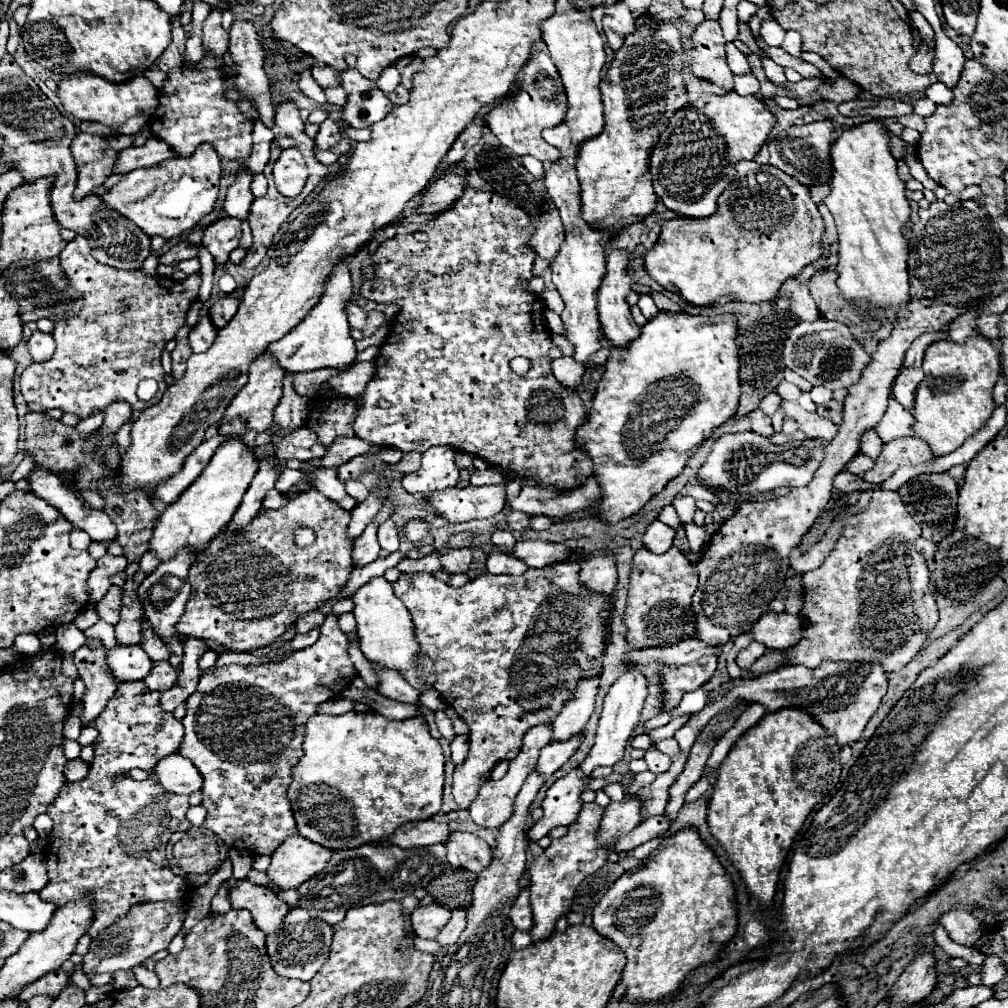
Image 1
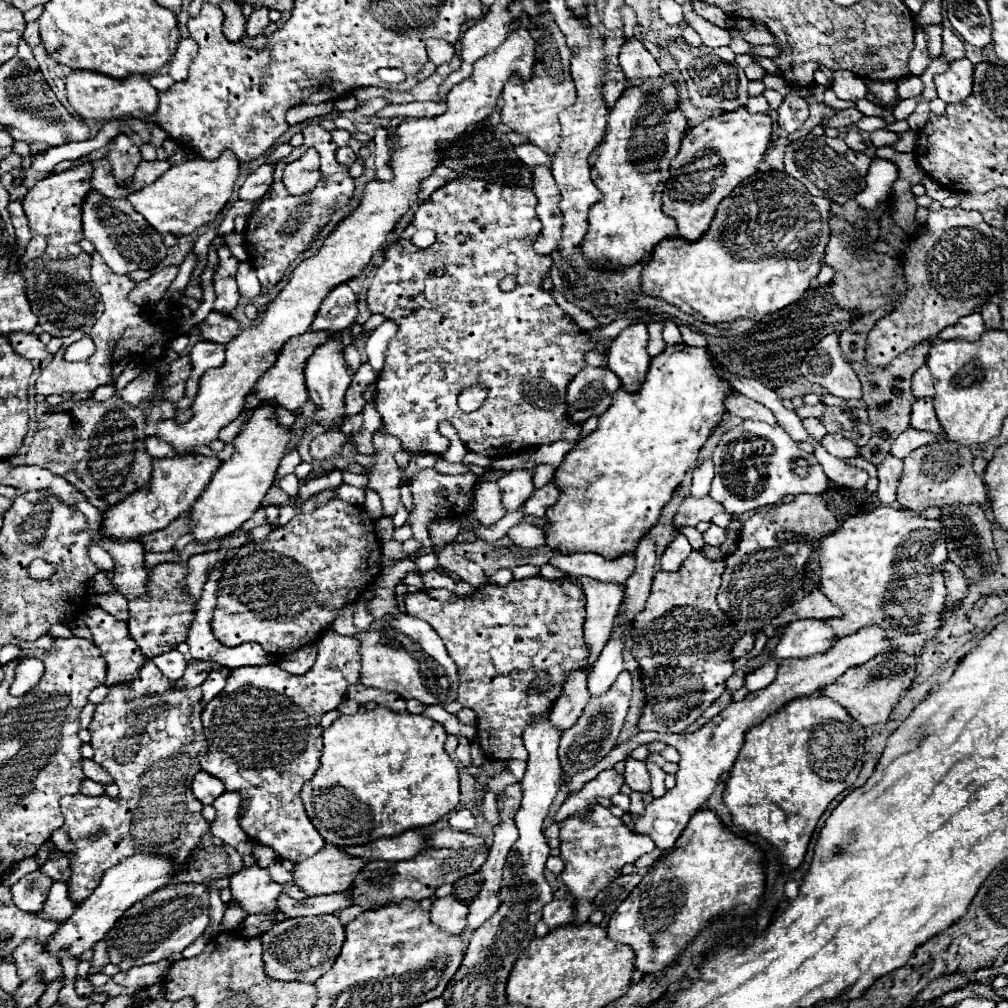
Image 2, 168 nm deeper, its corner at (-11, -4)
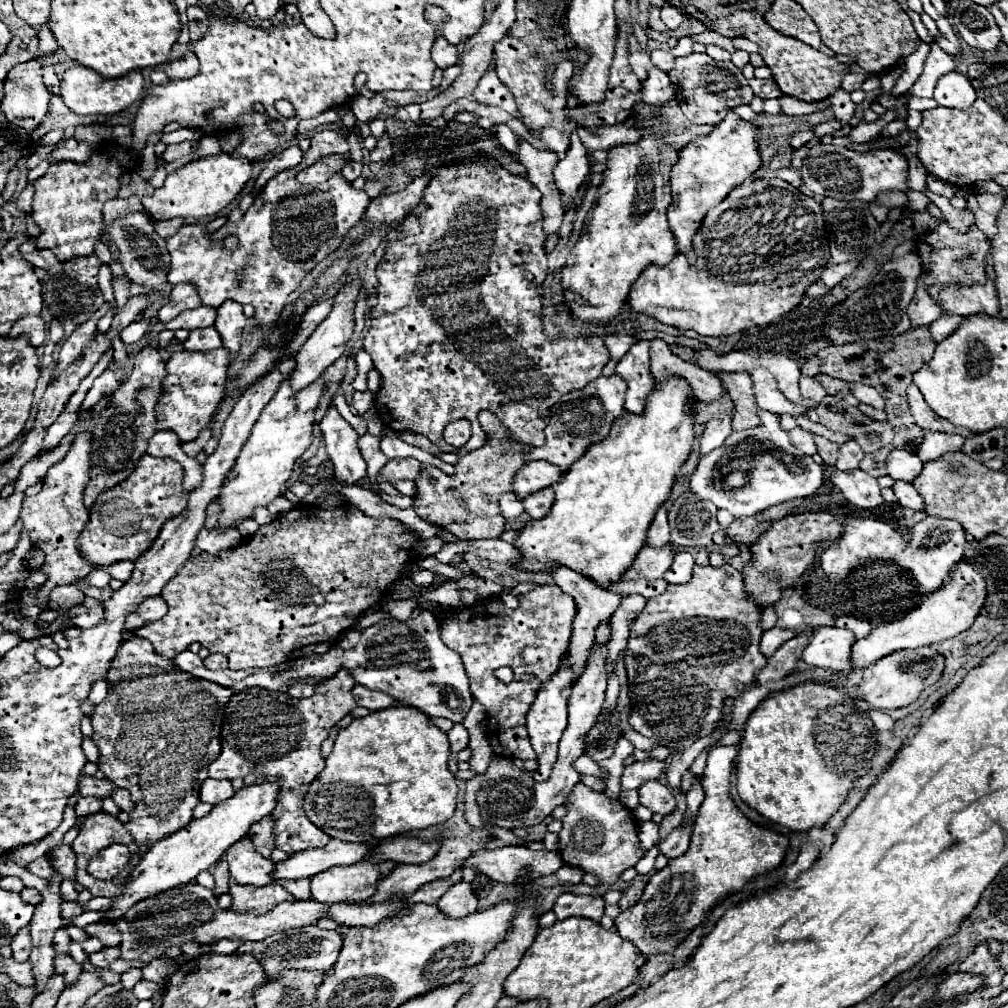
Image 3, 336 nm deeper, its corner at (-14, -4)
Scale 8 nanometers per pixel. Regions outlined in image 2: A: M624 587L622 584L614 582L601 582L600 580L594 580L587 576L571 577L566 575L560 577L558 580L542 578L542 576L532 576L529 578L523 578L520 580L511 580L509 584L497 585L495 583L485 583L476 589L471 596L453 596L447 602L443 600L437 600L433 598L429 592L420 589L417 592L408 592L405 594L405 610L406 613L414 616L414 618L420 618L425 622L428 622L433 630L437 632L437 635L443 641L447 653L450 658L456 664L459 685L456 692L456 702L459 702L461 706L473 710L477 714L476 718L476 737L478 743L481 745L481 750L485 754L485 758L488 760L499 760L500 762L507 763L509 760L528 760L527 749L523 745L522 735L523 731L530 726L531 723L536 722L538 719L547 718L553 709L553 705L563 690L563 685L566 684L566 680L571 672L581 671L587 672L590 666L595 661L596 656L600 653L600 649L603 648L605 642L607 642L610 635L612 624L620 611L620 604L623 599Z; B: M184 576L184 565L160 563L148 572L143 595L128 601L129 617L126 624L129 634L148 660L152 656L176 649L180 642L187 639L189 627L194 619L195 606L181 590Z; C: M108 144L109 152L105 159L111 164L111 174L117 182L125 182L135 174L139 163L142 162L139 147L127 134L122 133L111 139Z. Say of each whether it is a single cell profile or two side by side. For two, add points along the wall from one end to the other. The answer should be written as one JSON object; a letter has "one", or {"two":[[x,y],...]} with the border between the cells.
{"A":{"two":[[577,577],[585,600],[582,628],[588,649],[587,669]]},"B":"one","C":"one"}

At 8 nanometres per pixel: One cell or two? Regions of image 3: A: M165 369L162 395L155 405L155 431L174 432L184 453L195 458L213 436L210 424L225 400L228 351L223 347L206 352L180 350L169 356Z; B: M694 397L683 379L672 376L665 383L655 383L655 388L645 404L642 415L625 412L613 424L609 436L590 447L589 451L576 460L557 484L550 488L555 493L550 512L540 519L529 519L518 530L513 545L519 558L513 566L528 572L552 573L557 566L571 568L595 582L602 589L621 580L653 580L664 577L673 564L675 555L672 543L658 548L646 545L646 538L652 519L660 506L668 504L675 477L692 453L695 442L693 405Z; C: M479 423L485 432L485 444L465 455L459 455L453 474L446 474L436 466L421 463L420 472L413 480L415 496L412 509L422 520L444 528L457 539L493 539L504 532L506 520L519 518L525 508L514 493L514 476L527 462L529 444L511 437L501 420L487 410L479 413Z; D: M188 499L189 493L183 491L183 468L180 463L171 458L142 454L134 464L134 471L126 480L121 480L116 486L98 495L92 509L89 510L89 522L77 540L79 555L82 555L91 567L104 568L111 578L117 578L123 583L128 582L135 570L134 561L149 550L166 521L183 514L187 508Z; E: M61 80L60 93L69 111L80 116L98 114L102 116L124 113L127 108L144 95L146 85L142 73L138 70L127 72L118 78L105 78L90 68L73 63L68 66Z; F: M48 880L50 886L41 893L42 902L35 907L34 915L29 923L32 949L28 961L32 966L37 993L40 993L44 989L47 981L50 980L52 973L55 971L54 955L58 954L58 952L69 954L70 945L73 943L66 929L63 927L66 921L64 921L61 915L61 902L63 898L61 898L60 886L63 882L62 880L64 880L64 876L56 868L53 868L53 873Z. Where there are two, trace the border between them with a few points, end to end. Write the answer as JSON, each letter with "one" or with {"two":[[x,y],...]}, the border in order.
{"A":{"two":[[209,428],[206,427],[194,439],[181,444]]},"B":{"two":[[645,545],[637,552],[633,562],[625,570],[621,579]]},"C":{"two":[[513,493],[505,492],[498,499],[498,507],[505,520]]},"D":{"two":[[132,563],[129,560],[121,560],[105,569]]},"E":"one","F":{"two":[[62,927],[53,934],[51,939],[53,949],[56,952]]}}

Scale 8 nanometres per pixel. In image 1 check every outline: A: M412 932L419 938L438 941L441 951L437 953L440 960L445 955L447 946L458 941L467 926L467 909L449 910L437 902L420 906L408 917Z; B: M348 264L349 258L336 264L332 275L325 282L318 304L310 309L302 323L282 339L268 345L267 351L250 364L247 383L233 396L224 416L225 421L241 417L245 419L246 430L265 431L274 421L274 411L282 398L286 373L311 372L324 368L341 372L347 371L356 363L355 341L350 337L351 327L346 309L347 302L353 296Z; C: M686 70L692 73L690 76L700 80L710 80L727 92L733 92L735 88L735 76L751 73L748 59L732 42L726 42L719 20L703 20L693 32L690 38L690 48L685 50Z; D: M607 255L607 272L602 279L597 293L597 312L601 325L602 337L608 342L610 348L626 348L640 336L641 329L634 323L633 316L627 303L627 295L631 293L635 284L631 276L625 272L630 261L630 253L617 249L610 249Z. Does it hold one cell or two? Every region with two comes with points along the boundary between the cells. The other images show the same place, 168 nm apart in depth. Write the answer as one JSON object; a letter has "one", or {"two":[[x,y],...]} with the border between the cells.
{"A":{"two":[[451,911],[448,921],[435,938]]},"B":{"two":[[266,351],[271,353],[277,359],[279,365],[287,372]]},"C":{"two":[[727,42],[724,46],[726,63],[735,75]]},"D":"one"}

